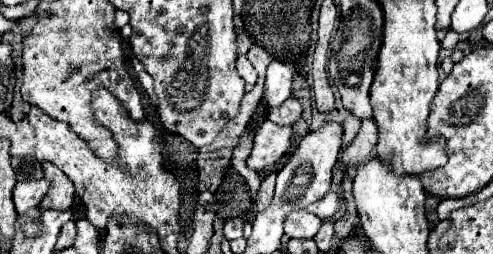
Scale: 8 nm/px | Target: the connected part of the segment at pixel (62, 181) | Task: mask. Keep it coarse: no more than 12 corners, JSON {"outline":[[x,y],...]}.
{"outline":[[42,164],[50,190],[44,208],[70,210],[72,180],[54,164]]}

